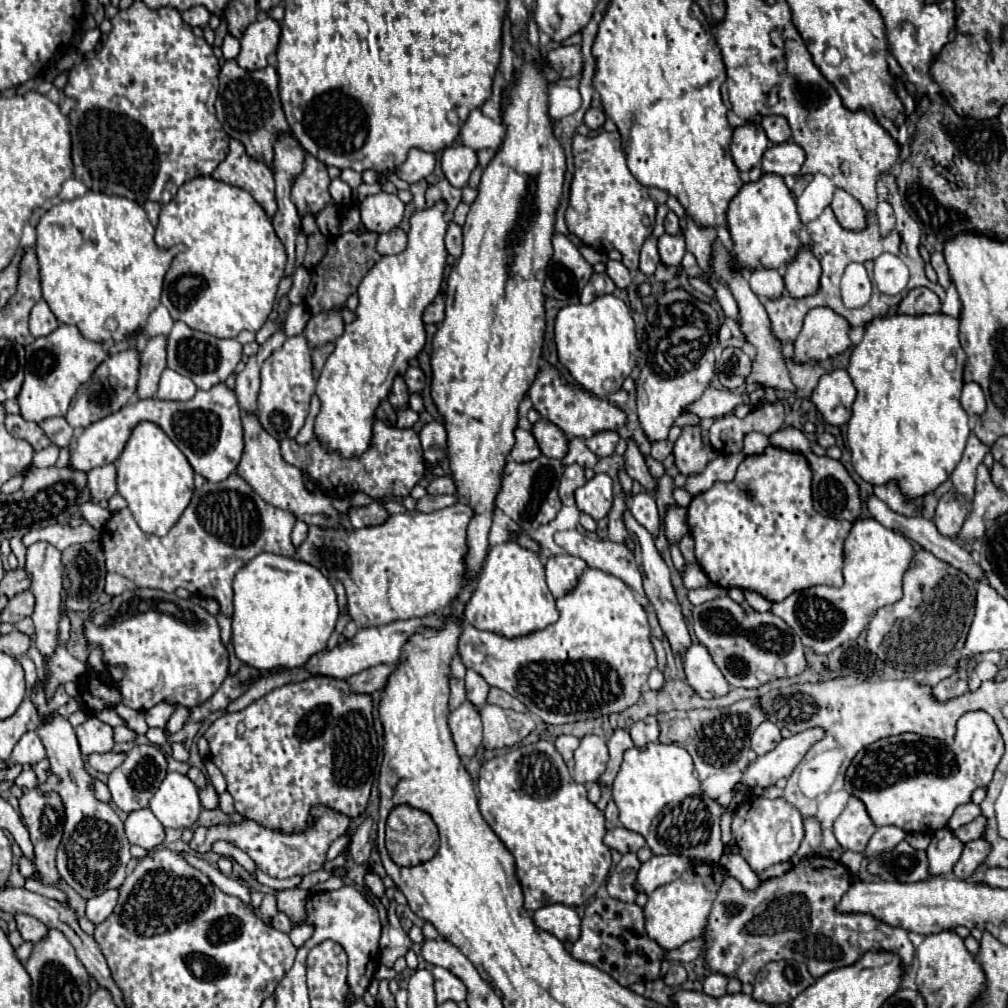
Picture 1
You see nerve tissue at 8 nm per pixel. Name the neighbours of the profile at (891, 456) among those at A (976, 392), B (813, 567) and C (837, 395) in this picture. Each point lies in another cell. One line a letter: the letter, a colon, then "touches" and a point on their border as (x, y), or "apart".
A: touches (961, 404)
B: apart
C: touches (855, 396)

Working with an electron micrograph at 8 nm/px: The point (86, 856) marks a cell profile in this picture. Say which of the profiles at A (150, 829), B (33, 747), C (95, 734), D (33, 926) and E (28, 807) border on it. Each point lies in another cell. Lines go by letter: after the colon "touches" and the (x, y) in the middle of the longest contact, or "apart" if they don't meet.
A: touches (125, 834)
B: touches (41, 743)
C: touches (78, 744)
D: apart
E: touches (63, 826)

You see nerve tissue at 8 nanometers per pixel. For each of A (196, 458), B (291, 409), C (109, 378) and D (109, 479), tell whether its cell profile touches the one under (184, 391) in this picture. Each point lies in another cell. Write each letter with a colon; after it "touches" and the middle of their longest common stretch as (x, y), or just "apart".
A: touches (176, 400)
B: apart
C: apart
D: apart

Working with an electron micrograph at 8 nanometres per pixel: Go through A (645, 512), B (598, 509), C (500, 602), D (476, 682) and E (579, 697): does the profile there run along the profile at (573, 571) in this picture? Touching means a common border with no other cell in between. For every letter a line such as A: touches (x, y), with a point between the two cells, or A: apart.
A: apart
B: apart
C: touches (549, 589)
D: apart
E: touches (575, 586)

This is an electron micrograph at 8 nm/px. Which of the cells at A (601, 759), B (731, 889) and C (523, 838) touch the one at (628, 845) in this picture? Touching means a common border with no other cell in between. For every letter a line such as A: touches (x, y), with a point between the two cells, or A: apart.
A: apart
B: apart
C: touches (605, 842)

